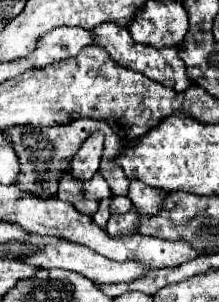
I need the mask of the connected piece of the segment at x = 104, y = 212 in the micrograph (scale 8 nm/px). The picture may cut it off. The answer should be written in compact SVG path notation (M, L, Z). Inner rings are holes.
M102 200L100 202L100 208L98 208L98 212L92 216L92 220L104 230L106 228L106 222L108 222L108 218L110 218L110 212L108 212L108 202L110 200Z

